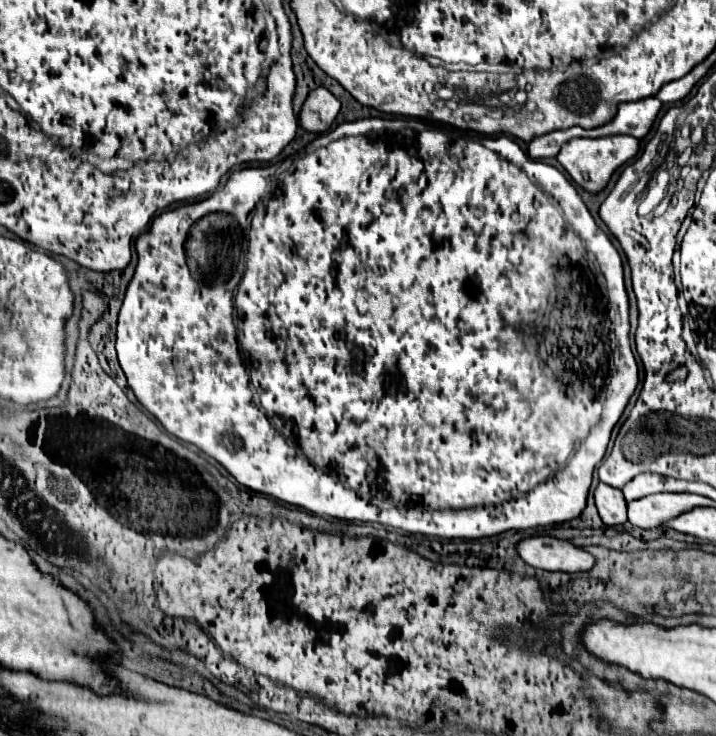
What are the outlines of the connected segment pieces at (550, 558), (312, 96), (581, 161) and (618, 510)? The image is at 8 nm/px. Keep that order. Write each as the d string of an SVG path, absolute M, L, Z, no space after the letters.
M539 535L523 539L517 545L517 551L525 563L545 571L587 571L595 565L595 557L583 547L573 545L571 541Z
M319 87L307 95L299 113L299 125L309 133L325 133L333 125L339 107L337 97L325 87Z
M609 135L609 137L599 137L599 139L571 139L567 141L559 155L557 161L563 165L563 169L569 173L569 177L583 187L589 193L599 193L607 187L613 171L633 159L639 151L639 139L633 139L631 135Z
M599 483L595 489L595 503L605 525L621 525L627 521L627 505L621 489Z

